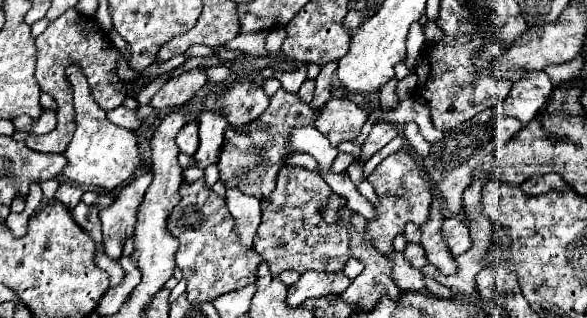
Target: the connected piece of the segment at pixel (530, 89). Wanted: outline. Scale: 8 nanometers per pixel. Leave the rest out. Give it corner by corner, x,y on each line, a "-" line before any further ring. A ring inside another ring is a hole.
527,72
521,80
513,82
507,98
493,110
493,116
497,120
511,116
527,124
535,118
535,112
543,110
551,92
553,84
545,72

